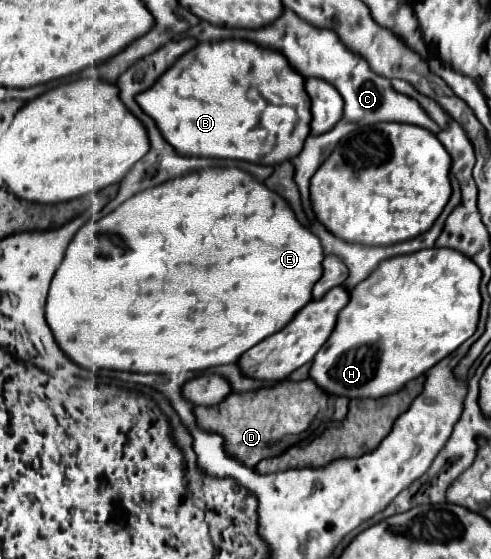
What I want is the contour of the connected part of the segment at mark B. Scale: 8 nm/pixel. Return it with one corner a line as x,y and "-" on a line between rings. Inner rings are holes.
249,40
197,44
135,100
183,156
235,158
275,166
295,158
311,132
305,78
281,52

